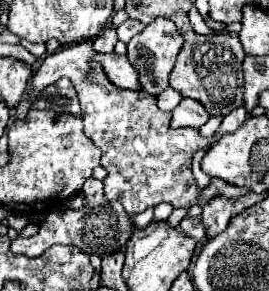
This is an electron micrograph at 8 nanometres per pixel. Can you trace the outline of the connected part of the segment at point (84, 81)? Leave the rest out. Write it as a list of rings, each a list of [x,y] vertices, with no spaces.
[[[90,41],[74,43],[58,53],[48,55],[42,61],[40,69],[36,71],[36,75],[32,77],[32,89],[28,97],[18,103],[16,117],[24,121],[32,105],[40,99],[44,87],[54,85],[54,81],[58,81],[60,77],[68,77],[80,97],[80,107],[84,113],[84,133],[102,151],[102,167],[108,171],[104,179],[106,199],[122,199],[126,211],[130,215],[136,215],[160,203],[172,203],[174,207],[190,207],[196,203],[206,205],[216,195],[236,199],[248,193],[248,191],[238,191],[236,187],[226,187],[226,183],[222,183],[220,179],[212,179],[210,187],[200,191],[196,187],[190,161],[196,149],[208,147],[216,137],[202,139],[200,133],[190,127],[172,131],[170,115],[158,109],[156,99],[152,95],[140,95],[140,91],[116,89],[106,79],[102,67],[98,67],[98,63],[90,63],[90,55],[94,55]]]

